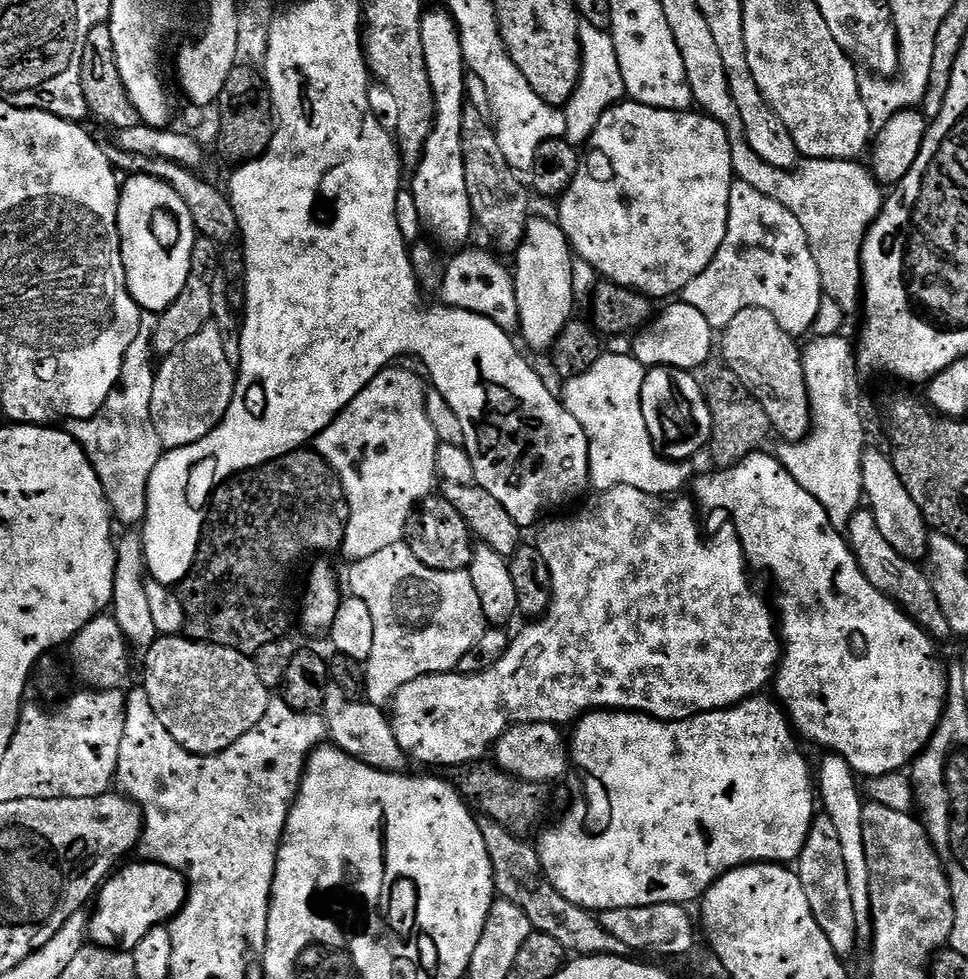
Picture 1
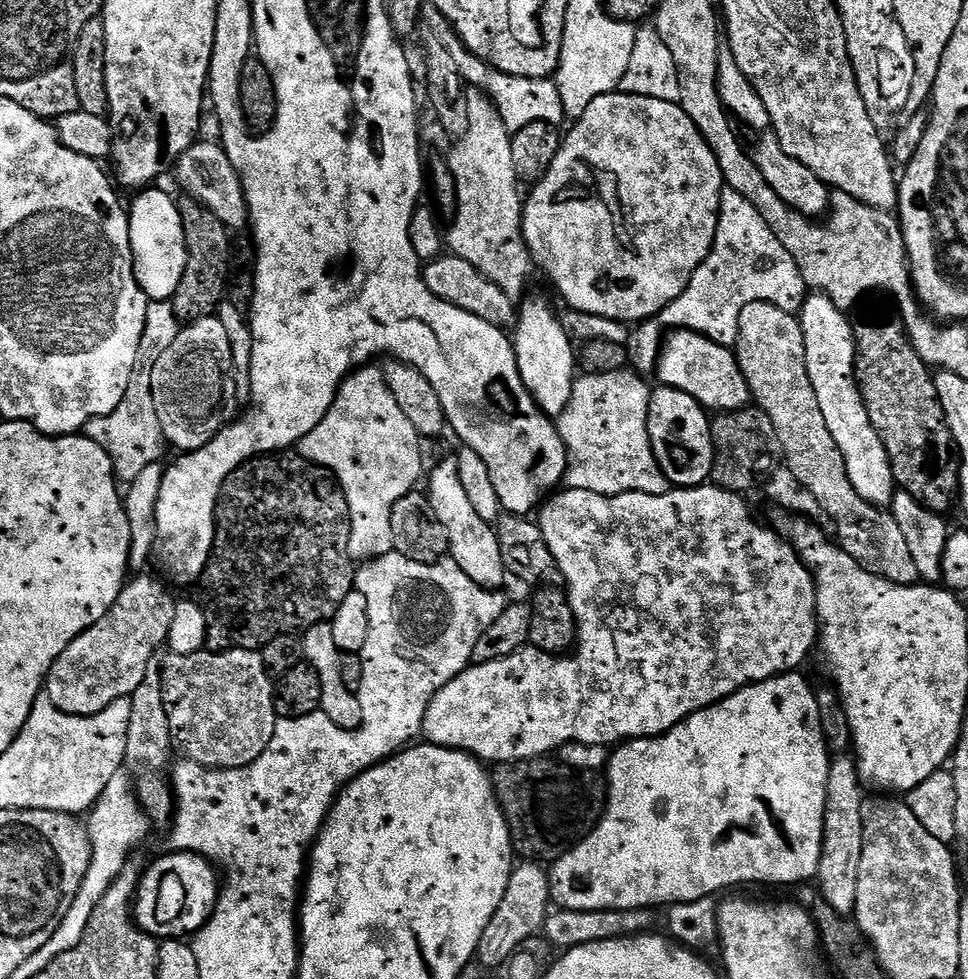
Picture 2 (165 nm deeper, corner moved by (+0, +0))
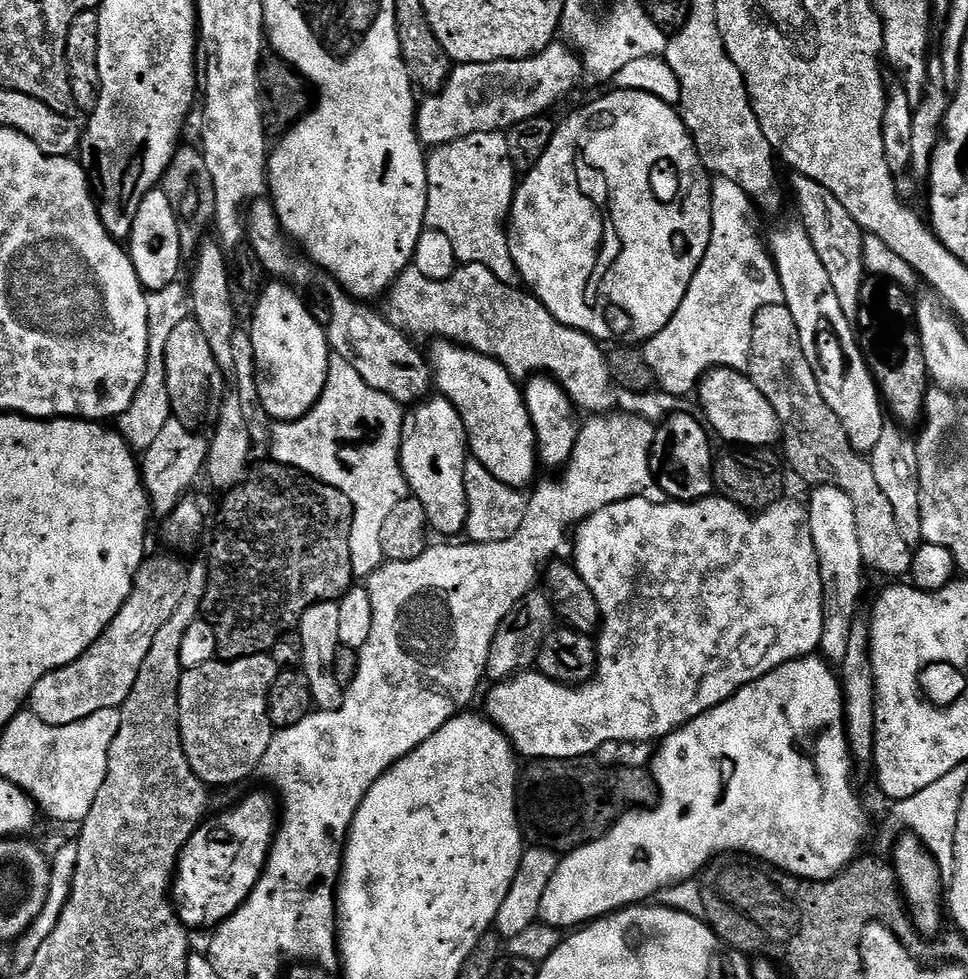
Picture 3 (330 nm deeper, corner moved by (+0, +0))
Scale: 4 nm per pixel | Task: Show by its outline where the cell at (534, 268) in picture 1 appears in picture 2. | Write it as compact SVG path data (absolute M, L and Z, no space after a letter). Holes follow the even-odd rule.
M525 299L519 305L514 325L514 347L518 374L534 402L548 416L557 418L570 402L572 386L578 377L578 352L573 339L563 329L559 316L544 300Z

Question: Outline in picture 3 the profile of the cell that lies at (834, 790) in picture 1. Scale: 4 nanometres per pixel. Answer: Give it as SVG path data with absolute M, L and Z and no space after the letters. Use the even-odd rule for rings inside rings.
M832 484L817 485L812 492L806 500L806 511L822 581L822 638L819 639L818 650L823 659L838 666L846 658L850 626L858 614L856 608L862 592L864 563L858 544L853 503L847 492Z

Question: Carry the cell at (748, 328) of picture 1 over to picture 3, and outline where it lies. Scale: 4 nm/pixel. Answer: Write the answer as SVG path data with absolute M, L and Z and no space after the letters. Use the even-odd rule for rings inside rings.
M784 303L762 306L762 310L758 310L746 375L774 408L784 442L783 455L786 460L788 455L793 470L812 486L832 484L847 492L853 503L863 563L884 576L900 576L903 572L905 575L912 566L913 549L903 540L891 503L879 488L869 461L852 449L838 414L834 414L826 398L822 398L814 370L810 370L810 362L806 362L802 350L794 314L790 314Z

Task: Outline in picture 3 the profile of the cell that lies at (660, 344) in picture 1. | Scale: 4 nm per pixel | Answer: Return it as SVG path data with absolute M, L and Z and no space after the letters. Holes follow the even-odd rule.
M712 368L699 382L699 396L707 425L715 435L722 436L730 444L769 447L775 439L779 439L780 424L774 408L745 373L732 368Z

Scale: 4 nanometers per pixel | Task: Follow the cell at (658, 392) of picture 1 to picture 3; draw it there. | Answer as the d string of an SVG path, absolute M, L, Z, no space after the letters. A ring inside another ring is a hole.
M687 412L674 413L655 429L649 462L656 482L672 502L703 500L714 492L714 451L708 441L710 432L693 416Z

